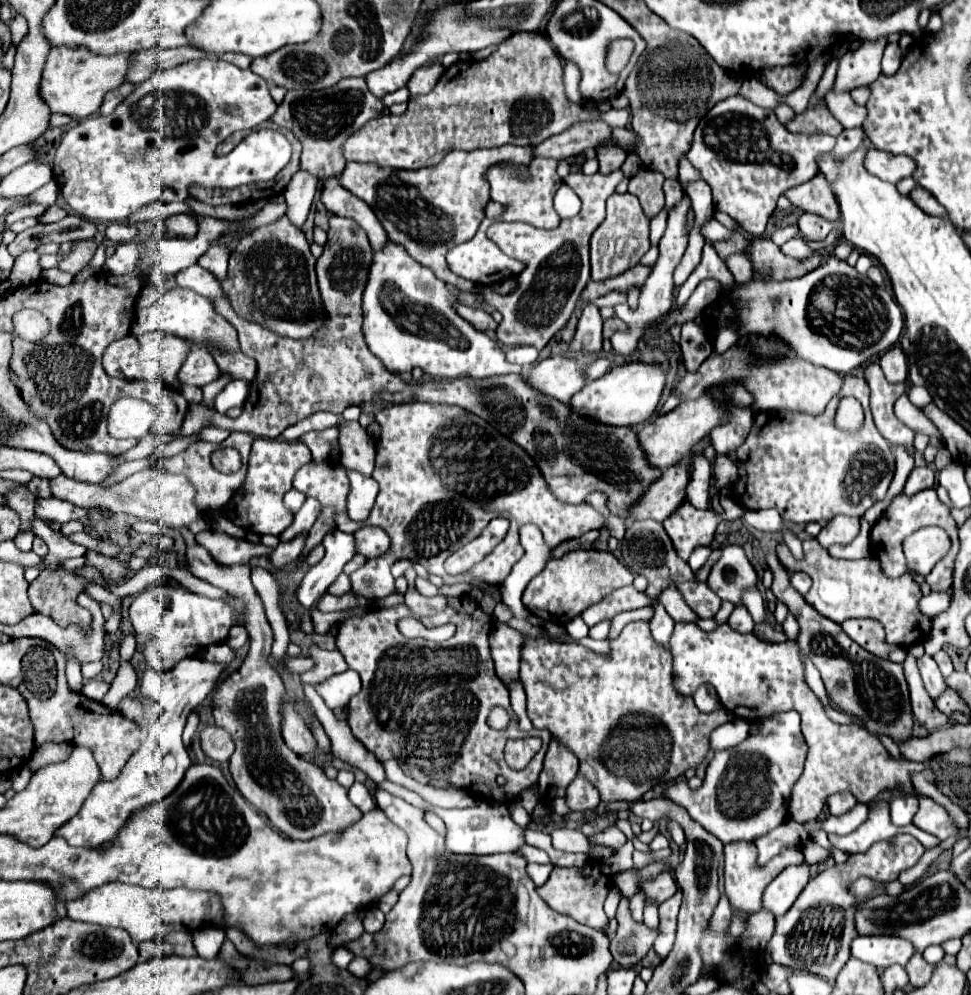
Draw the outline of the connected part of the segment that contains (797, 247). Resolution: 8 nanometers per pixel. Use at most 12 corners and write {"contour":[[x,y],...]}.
{"contour":[[799,235],[781,245],[785,255],[807,259],[813,251]]}

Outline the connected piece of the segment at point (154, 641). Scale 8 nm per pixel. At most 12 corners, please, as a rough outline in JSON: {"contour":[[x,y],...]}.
{"contour":[[153,585],[129,613],[147,665],[173,669],[225,643],[237,611],[225,601]]}

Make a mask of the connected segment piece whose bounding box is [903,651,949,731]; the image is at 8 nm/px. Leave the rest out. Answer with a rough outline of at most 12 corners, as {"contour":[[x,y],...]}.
{"contour":[[915,657],[903,661],[915,721],[927,731],[949,723],[925,693]]}

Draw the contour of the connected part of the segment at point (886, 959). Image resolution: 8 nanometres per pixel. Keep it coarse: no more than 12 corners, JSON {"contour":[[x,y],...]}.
{"contour":[[859,935],[851,955],[877,969],[907,965],[909,941]]}

